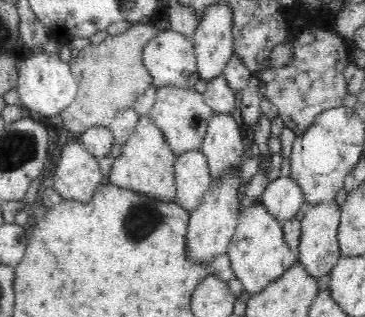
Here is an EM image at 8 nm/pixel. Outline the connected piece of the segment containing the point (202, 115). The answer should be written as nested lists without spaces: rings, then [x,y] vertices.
[[[161,85],[156,88],[156,99],[147,114],[163,132],[166,141],[176,156],[187,151],[199,150],[207,131],[207,124],[214,111],[194,88],[178,88],[173,85]]]

